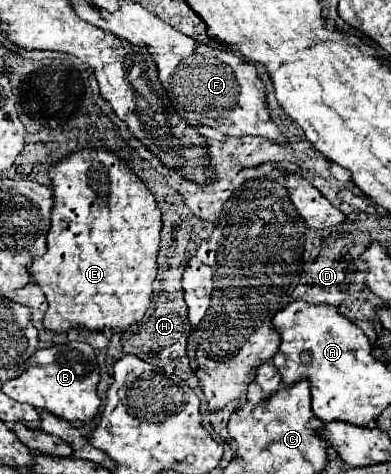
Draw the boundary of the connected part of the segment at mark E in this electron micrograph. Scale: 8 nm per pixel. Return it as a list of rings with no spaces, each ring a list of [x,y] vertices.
[[[84,147],[80,151],[74,151],[68,157],[56,161],[50,167],[48,175],[50,175],[52,191],[54,191],[52,193],[54,205],[52,205],[52,219],[50,219],[52,223],[50,223],[50,229],[48,229],[48,251],[40,259],[34,259],[30,263],[32,279],[42,287],[42,291],[48,299],[48,311],[44,315],[44,327],[52,329],[52,331],[68,331],[68,329],[74,329],[74,327],[90,329],[90,331],[102,331],[106,327],[122,329],[122,331],[128,329],[132,323],[142,319],[142,315],[150,307],[150,299],[152,299],[152,283],[154,283],[154,277],[156,277],[156,255],[158,255],[158,249],[160,249],[160,227],[162,227],[160,209],[156,207],[154,195],[134,175],[134,171],[130,167],[126,167],[126,163],[118,155],[114,155],[112,151],[108,151],[104,147]]]

